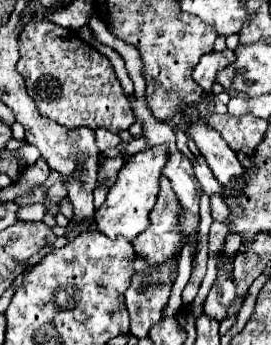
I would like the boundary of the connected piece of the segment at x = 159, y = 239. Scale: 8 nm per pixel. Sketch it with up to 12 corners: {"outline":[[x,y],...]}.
{"outline":[[167,177],[149,227],[135,241],[149,265],[181,247],[179,205]]}

